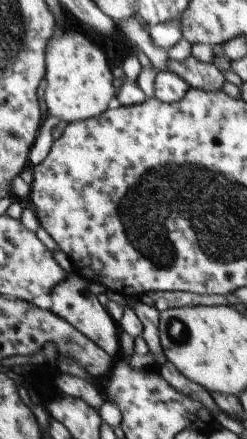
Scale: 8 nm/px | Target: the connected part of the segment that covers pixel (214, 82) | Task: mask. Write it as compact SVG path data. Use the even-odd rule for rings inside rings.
M192 54L183 61L167 58L167 71L180 76L190 87L206 91L222 90L225 77L213 63L197 60Z

